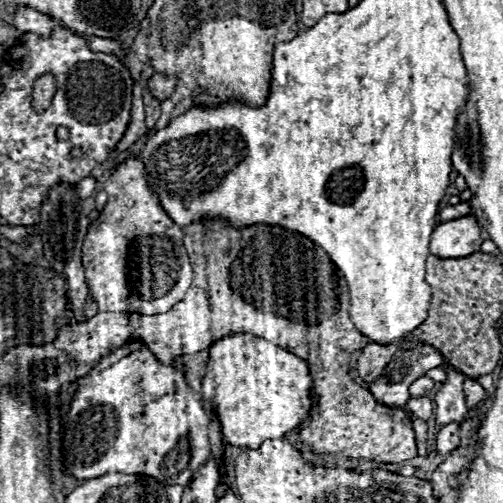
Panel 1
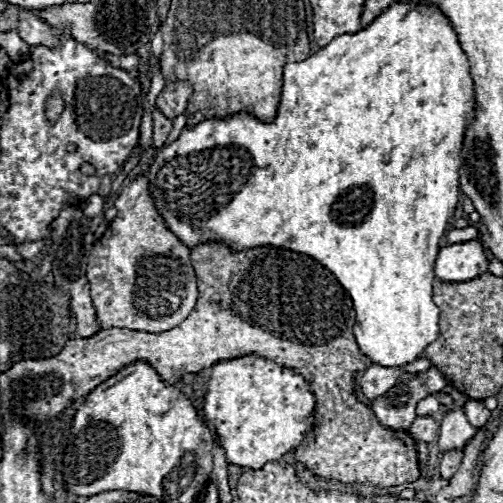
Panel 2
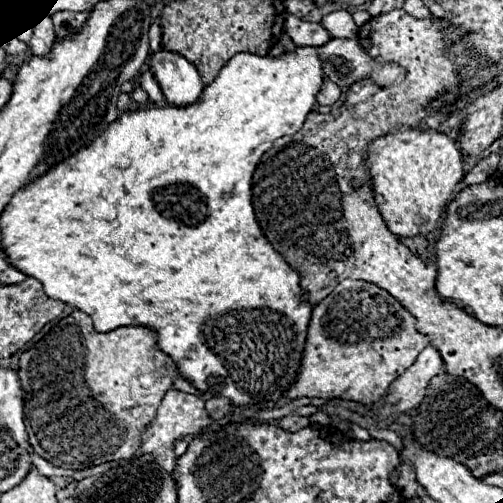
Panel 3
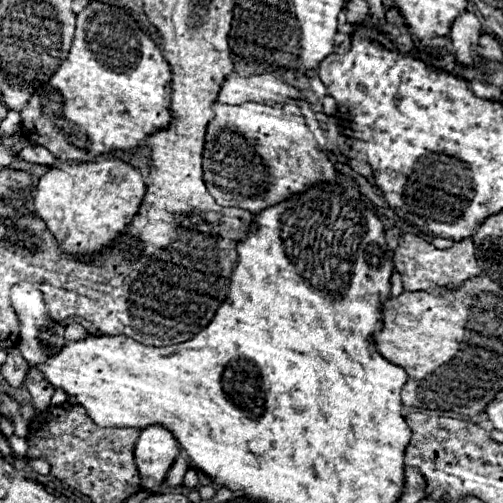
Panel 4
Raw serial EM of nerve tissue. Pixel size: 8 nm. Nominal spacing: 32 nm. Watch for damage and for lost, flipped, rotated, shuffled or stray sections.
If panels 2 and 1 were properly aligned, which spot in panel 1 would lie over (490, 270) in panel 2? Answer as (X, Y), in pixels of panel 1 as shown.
(483, 247)

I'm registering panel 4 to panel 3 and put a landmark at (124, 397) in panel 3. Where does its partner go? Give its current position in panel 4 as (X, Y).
(442, 315)

